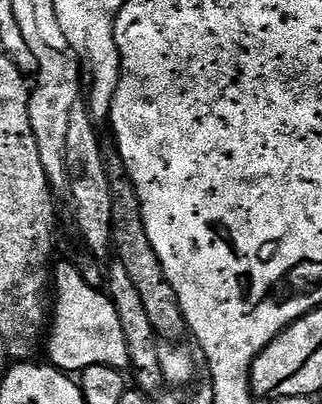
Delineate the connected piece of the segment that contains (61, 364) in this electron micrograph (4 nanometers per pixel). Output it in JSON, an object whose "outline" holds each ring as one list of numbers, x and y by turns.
{"outline":[[60,260,52,268,52,323,45,341,50,351,49,363,67,374,80,374,88,366,129,369,128,342,124,340,116,306,102,288,93,288,84,282,77,263]]}

